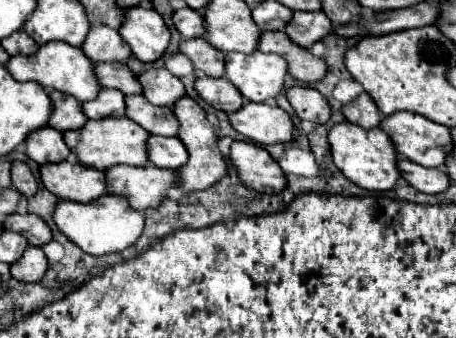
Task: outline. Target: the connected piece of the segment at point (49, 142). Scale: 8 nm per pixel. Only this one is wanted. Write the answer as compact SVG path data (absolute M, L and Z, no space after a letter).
M41 127L37 131L31 131L25 139L27 145L27 157L35 163L61 163L69 157L69 147L63 143L63 135L57 129Z

